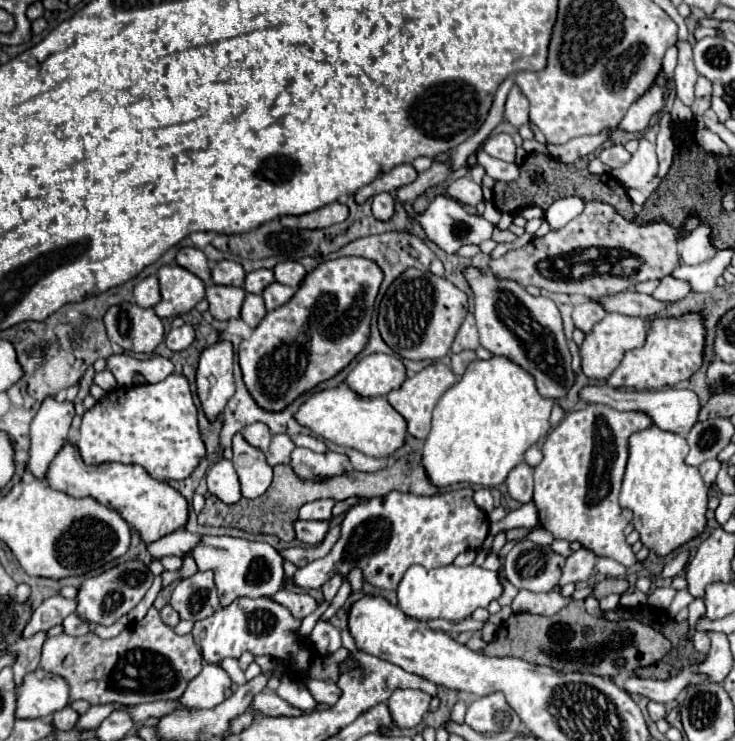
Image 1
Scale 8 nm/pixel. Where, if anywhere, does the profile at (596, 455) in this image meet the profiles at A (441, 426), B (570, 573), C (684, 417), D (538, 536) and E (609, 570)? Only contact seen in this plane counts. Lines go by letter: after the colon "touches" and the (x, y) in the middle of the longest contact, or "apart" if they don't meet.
A: touches (544, 436)
B: touches (589, 550)
C: touches (623, 410)
D: touches (548, 531)
E: touches (615, 560)

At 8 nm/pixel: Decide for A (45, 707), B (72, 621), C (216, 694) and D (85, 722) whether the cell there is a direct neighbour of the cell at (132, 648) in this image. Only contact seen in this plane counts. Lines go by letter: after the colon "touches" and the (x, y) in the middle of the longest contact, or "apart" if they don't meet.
A: touches (59, 676)
B: touches (76, 635)
C: touches (191, 679)
D: touches (107, 703)

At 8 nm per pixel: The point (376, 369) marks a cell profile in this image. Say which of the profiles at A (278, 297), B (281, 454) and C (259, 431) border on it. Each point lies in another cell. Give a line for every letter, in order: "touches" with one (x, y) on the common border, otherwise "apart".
A: apart
B: apart
C: apart

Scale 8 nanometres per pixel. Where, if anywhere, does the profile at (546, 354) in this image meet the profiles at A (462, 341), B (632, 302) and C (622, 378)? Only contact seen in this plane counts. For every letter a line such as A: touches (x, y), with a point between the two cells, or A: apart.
A: touches (476, 327)
B: apart
C: apart

